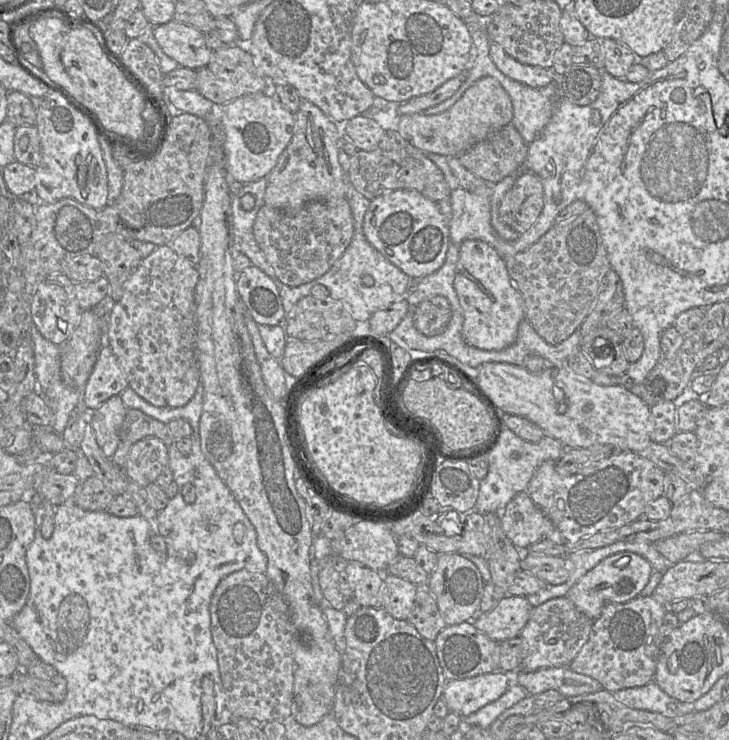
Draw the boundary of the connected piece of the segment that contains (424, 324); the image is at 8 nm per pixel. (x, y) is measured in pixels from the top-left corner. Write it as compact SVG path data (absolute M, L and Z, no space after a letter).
M433 296L421 302L414 314L416 330L426 336L437 336L447 328L452 311L448 300L444 296Z

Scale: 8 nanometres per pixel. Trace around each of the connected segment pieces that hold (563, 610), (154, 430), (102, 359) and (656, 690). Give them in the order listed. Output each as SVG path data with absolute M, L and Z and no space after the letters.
M566 596L552 598L533 607L520 637L526 642L526 657L521 669L536 671L541 668L569 666L588 641L594 620L580 611Z
M127 408L120 428L117 449L112 456L112 461L120 468L124 468L131 447L139 440L146 437L156 437L167 446L174 444L168 425L162 423L142 411Z
M104 343L81 395L81 404L89 412L115 395L120 395L128 381L111 347Z
M654 681L640 687L618 690L615 698L629 708L675 717L694 712L694 703L680 702L668 696Z

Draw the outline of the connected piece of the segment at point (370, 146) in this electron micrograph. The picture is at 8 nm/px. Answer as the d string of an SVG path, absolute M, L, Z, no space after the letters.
M361 114L346 122L346 136L358 150L373 150L381 142L385 130L369 114Z

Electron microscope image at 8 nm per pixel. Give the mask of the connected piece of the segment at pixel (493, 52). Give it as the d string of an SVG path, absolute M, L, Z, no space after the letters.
M491 42L490 57L503 74L529 87L541 88L557 81L551 68L523 64L507 54L497 43Z

